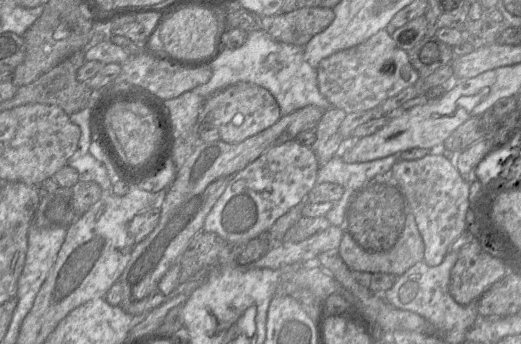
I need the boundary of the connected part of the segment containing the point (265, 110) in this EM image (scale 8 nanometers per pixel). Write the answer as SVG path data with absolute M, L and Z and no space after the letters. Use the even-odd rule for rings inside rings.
M237 82L204 98L199 121L205 119L213 123L222 141L239 143L270 127L281 116L279 105L268 90L252 83Z

